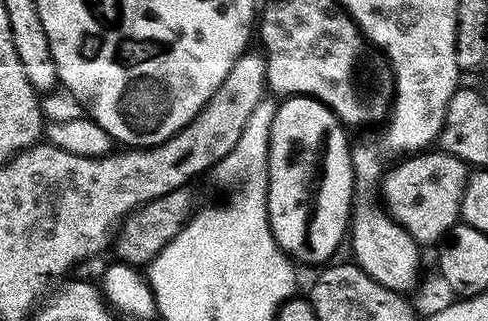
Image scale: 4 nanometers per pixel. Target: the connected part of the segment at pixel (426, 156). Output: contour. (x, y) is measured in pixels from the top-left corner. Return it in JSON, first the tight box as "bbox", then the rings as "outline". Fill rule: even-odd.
{"bbox":[379,151,470,246],"outline":[[[440,151],[414,153],[394,165],[397,166],[390,173],[388,170],[379,182],[385,212],[417,240],[418,246],[436,246],[445,240],[449,228],[461,221],[461,200],[470,170],[455,155]]]}

